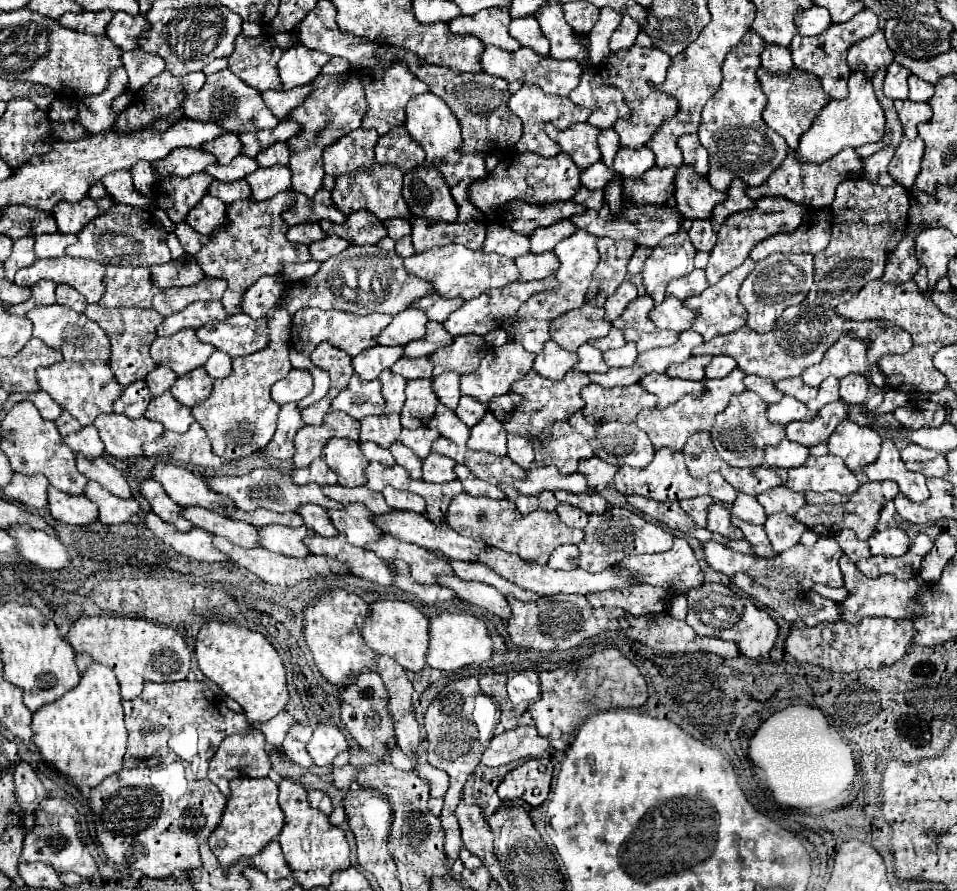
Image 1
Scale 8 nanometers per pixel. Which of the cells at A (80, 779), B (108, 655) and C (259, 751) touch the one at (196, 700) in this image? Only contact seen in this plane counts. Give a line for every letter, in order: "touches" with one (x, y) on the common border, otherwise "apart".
A: touches (124, 724)
B: touches (152, 681)
C: touches (219, 745)

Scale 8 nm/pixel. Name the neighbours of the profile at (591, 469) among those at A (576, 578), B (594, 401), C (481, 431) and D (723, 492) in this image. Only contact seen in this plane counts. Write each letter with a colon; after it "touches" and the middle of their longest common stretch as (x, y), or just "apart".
A: apart
B: apart
C: apart
D: touches (614, 476)

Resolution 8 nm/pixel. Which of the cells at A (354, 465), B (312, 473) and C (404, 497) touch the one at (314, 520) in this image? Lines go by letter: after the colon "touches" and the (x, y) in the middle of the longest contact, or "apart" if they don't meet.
A: apart
B: apart
C: apart

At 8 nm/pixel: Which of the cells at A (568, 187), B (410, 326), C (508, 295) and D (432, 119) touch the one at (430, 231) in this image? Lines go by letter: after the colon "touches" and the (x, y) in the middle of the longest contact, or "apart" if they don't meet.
A: touches (473, 202)
B: apart
C: apart
D: touches (464, 178)

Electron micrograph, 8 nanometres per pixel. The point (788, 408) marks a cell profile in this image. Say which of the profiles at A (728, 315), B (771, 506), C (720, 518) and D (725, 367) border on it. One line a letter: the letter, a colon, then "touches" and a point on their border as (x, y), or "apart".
A: apart
B: apart
C: apart
D: apart

